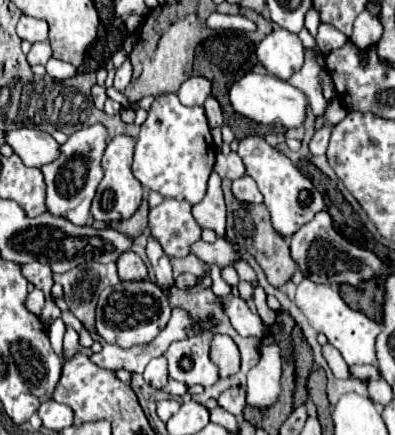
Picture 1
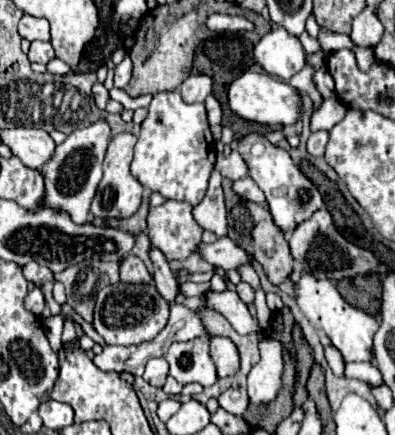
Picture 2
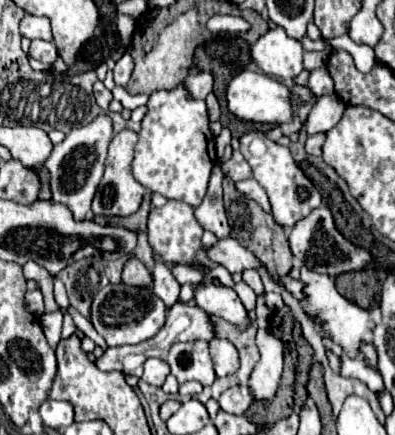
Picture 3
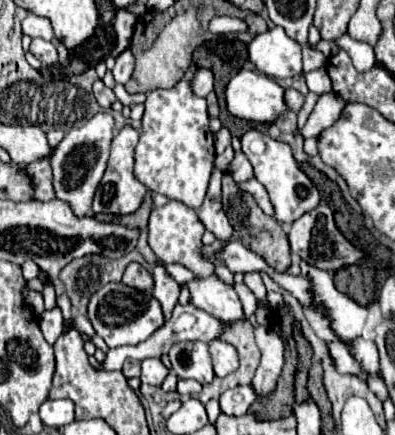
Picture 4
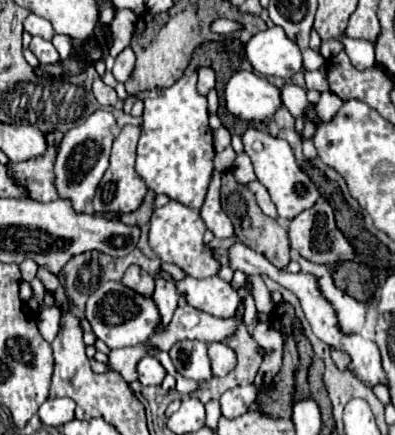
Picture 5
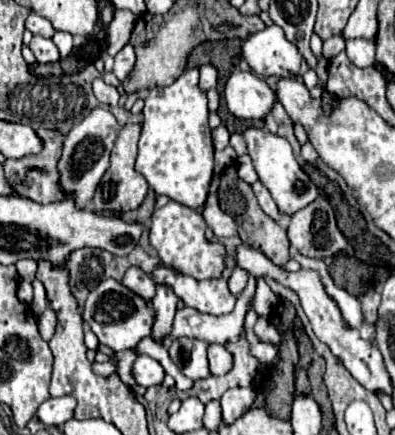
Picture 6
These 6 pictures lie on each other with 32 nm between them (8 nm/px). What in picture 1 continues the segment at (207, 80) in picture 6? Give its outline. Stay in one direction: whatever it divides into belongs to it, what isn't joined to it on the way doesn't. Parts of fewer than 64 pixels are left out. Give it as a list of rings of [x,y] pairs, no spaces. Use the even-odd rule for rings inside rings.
[[[192,76],[178,90],[178,100],[184,106],[202,106],[204,100],[210,96],[210,88],[212,88],[212,84],[206,78]]]

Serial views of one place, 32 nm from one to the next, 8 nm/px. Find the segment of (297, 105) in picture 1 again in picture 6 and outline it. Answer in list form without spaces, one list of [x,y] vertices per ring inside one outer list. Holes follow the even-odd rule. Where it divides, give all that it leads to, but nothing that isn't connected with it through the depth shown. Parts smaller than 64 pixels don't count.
[[[234,70],[226,82],[224,98],[236,118],[264,120],[278,102],[276,92],[254,72]]]

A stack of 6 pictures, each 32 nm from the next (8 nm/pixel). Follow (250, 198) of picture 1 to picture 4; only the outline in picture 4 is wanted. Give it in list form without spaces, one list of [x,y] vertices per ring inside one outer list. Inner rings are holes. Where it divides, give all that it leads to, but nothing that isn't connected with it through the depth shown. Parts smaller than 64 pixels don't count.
[[[256,178],[246,180],[246,182],[240,182],[238,188],[240,188],[242,192],[248,192],[248,194],[258,202],[258,206],[260,206],[266,214],[270,214],[270,216],[274,214],[274,212],[272,212],[272,204],[270,204],[270,200],[268,200],[268,192],[264,192],[264,186],[262,186]]]

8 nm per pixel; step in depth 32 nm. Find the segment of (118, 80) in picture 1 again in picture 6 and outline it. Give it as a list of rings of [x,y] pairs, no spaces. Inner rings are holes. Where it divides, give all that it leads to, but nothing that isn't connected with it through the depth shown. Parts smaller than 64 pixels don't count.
[[[128,44],[128,46],[124,46],[118,54],[116,54],[116,58],[114,58],[116,62],[114,62],[114,74],[116,74],[116,78],[120,80],[120,82],[124,82],[126,80],[126,76],[130,74],[130,70],[134,68],[134,60],[136,60],[136,56],[134,56],[134,48]]]

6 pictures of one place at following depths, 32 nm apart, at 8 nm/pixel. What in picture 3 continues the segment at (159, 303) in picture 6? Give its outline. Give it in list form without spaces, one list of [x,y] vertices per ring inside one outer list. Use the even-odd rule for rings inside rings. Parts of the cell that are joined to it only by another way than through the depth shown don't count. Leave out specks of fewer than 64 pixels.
[[[154,252],[154,292],[164,300],[164,304],[168,304],[168,308],[172,308],[172,304],[178,302],[180,296],[180,284],[176,282],[174,274],[170,272],[168,264]]]

